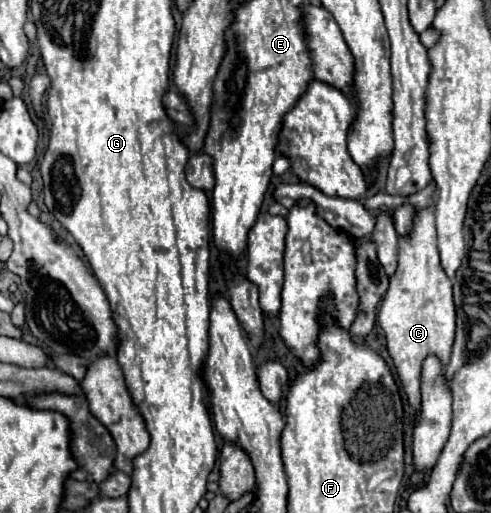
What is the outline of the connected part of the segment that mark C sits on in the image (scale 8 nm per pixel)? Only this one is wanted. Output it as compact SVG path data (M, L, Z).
M435 206L419 208L413 214L409 234L399 236L399 266L391 276L389 290L379 306L379 326L387 334L387 350L395 362L397 374L409 398L409 406L419 412L419 376L421 364L429 354L437 354L443 364L451 354L455 340L455 306L451 280L439 264L437 236L435 236Z

